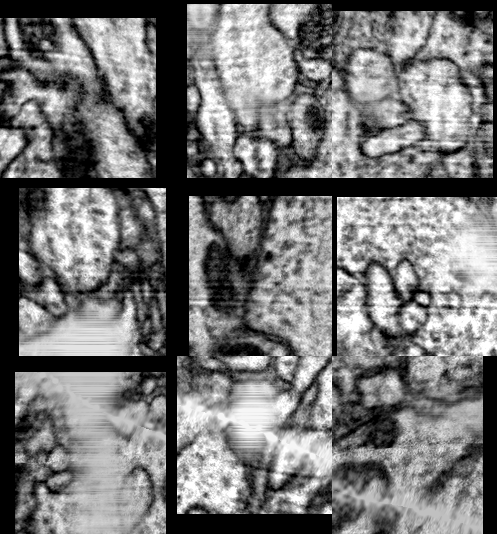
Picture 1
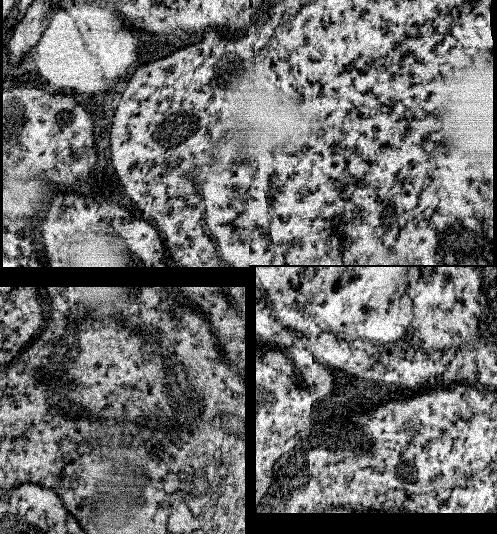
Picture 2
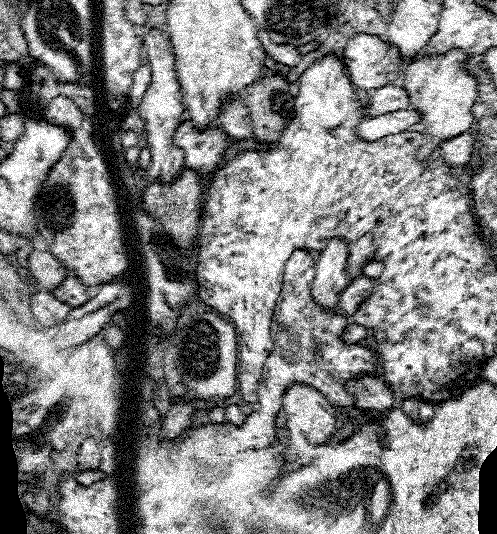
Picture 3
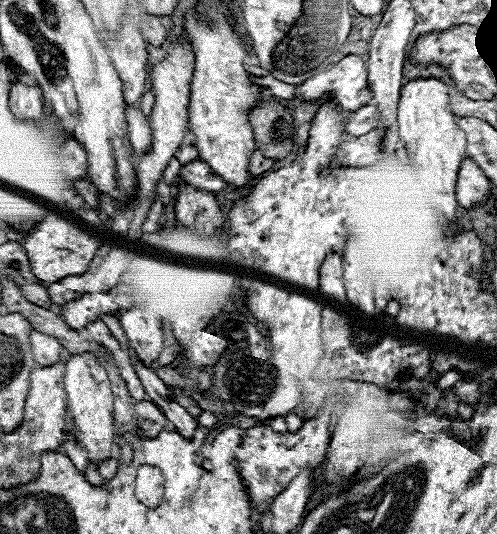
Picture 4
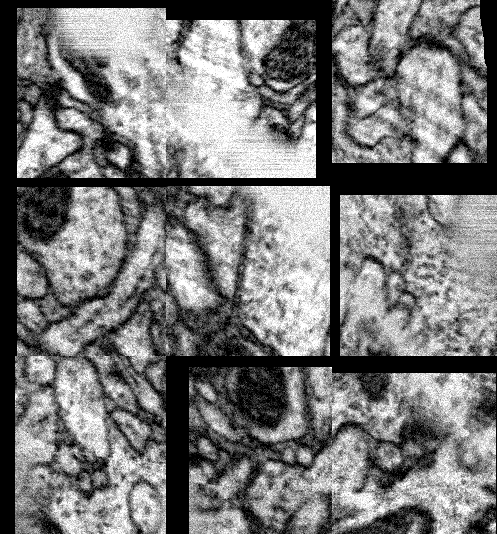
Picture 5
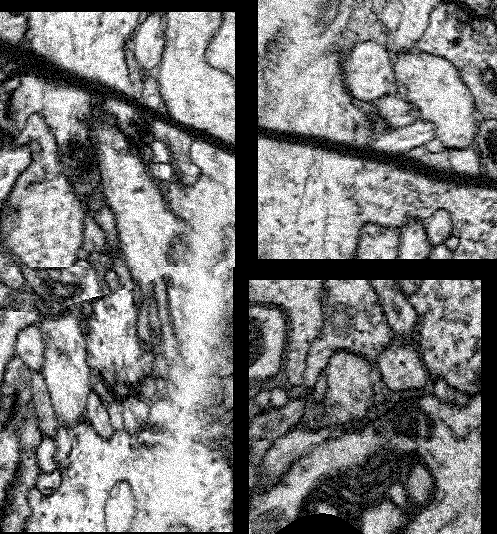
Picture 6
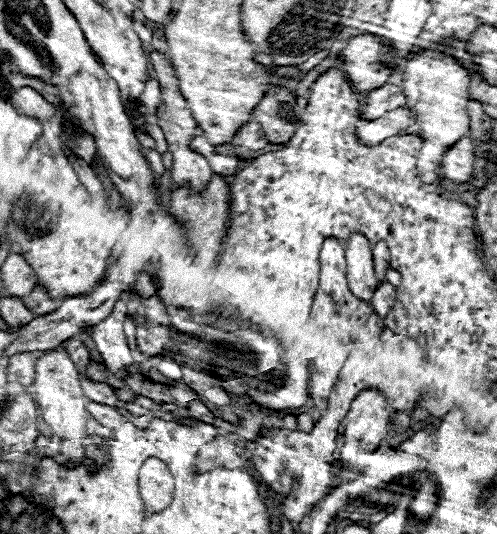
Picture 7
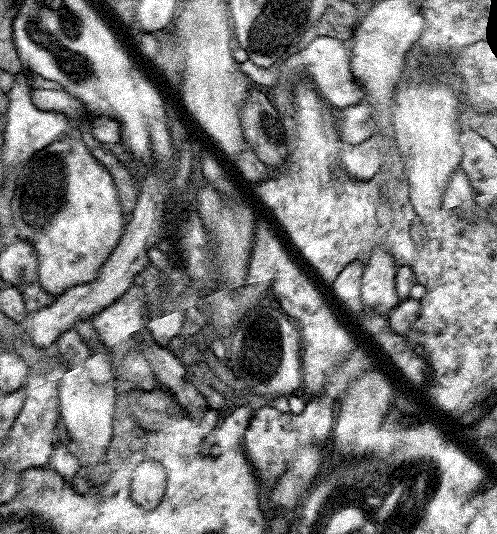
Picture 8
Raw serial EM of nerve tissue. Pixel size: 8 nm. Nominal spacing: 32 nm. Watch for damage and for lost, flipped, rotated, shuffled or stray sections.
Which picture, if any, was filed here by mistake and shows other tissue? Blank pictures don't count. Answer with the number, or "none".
2

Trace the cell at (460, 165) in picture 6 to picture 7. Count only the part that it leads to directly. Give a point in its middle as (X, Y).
(459, 158)

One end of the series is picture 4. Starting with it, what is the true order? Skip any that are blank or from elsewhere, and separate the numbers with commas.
4, 8, 5, 7, 3, 1, 6

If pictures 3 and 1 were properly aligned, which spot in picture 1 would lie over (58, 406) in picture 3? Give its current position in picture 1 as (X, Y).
(30, 418)

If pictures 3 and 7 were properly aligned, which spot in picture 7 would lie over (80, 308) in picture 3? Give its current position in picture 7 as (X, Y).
(44, 316)

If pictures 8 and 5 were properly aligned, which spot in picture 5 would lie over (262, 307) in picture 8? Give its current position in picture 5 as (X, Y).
(232, 335)

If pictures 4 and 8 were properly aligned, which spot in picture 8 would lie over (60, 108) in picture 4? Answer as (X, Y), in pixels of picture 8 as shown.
(89, 97)

